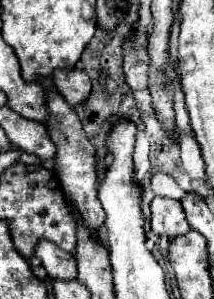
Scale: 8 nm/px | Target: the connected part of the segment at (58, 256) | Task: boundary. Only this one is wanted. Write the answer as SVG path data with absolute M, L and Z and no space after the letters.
M49 240L37 244L35 256L41 258L43 268L51 280L75 280L77 278L77 260L71 252L59 250Z

